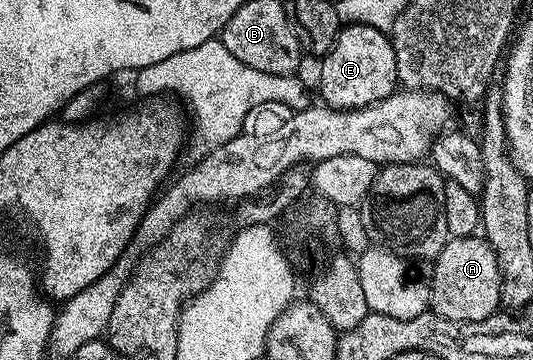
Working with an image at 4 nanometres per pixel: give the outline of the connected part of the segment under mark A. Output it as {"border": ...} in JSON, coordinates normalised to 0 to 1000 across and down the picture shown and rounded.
{"border":[[[886,656],[882,661],[850,661],[841,658],[835,689],[827,689],[827,700],[812,722],[812,739],[816,739],[816,753],[805,761],[805,781],[809,786],[809,844],[807,858],[814,869],[835,878],[842,889],[857,889],[859,894],[904,894],[912,897],[916,892],[914,881],[927,867],[929,858],[938,858],[940,831],[944,822],[944,753],[936,744],[936,725],[929,708],[929,692],[921,683],[919,672],[912,658],[906,656]]]}

